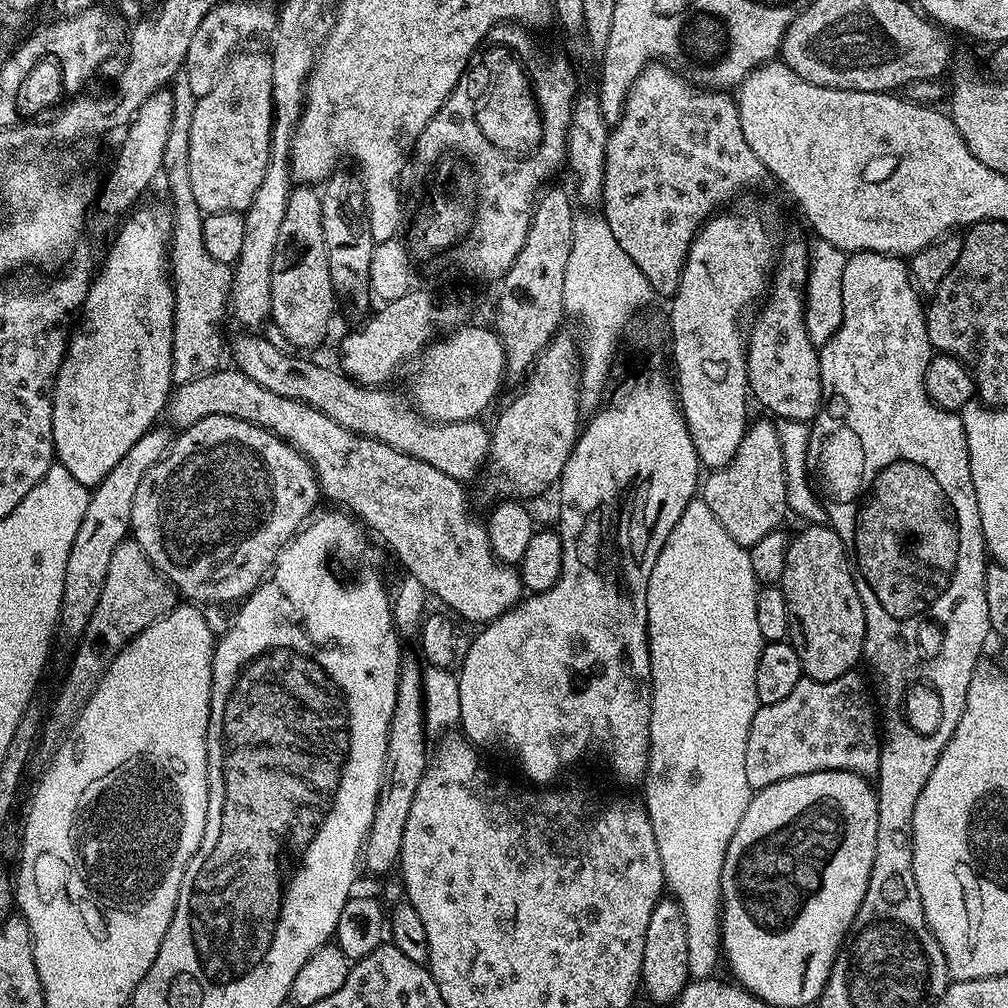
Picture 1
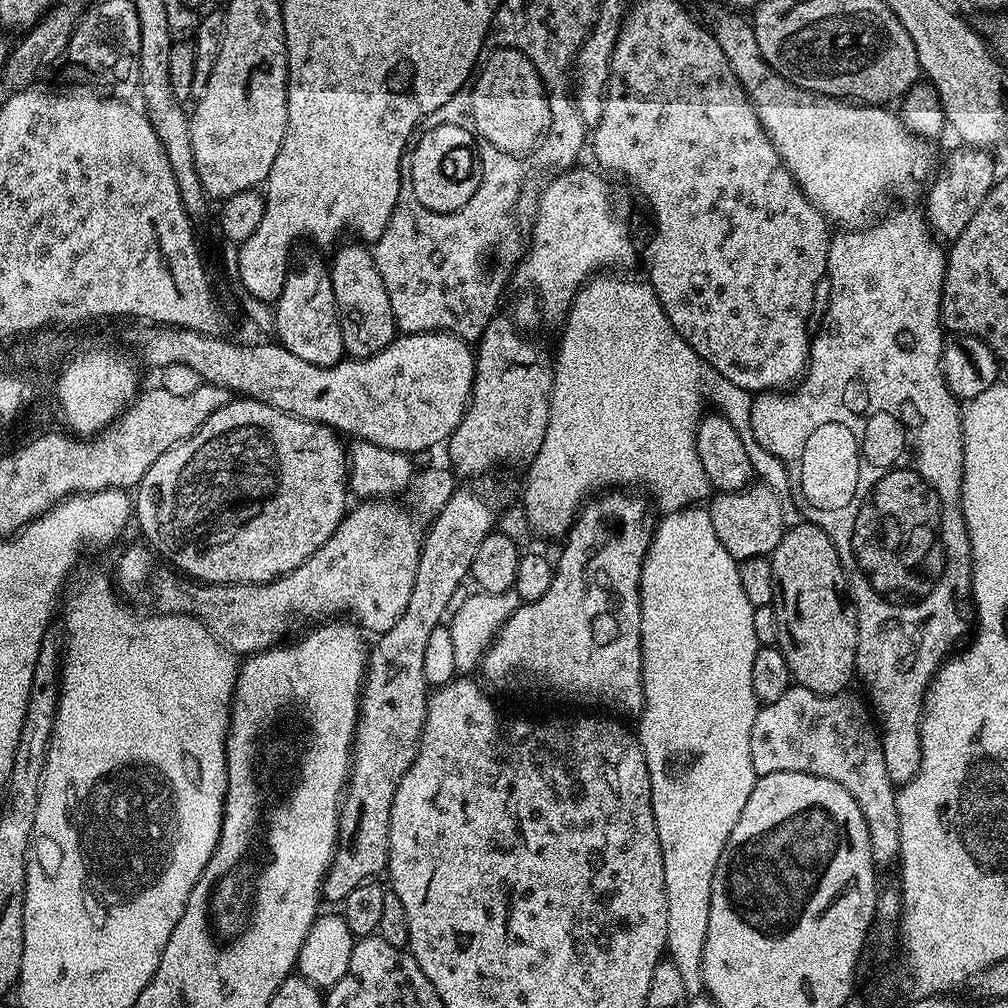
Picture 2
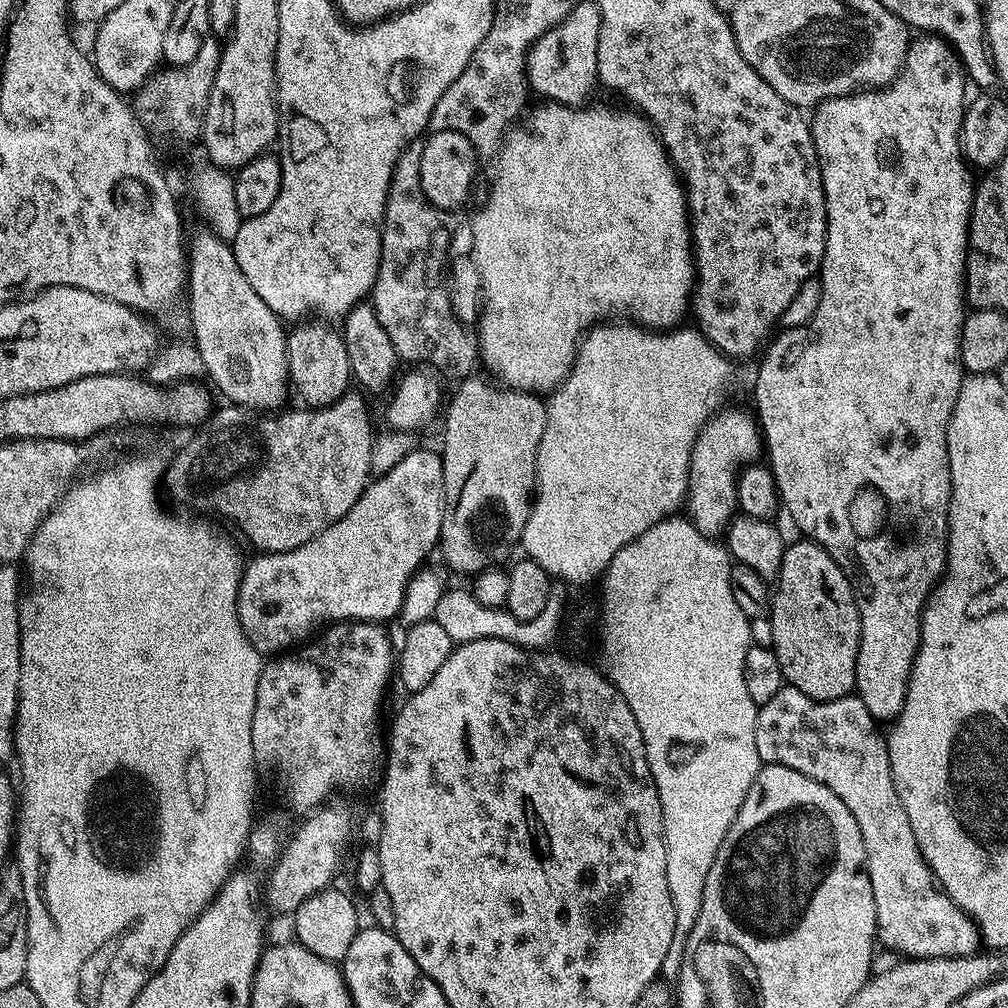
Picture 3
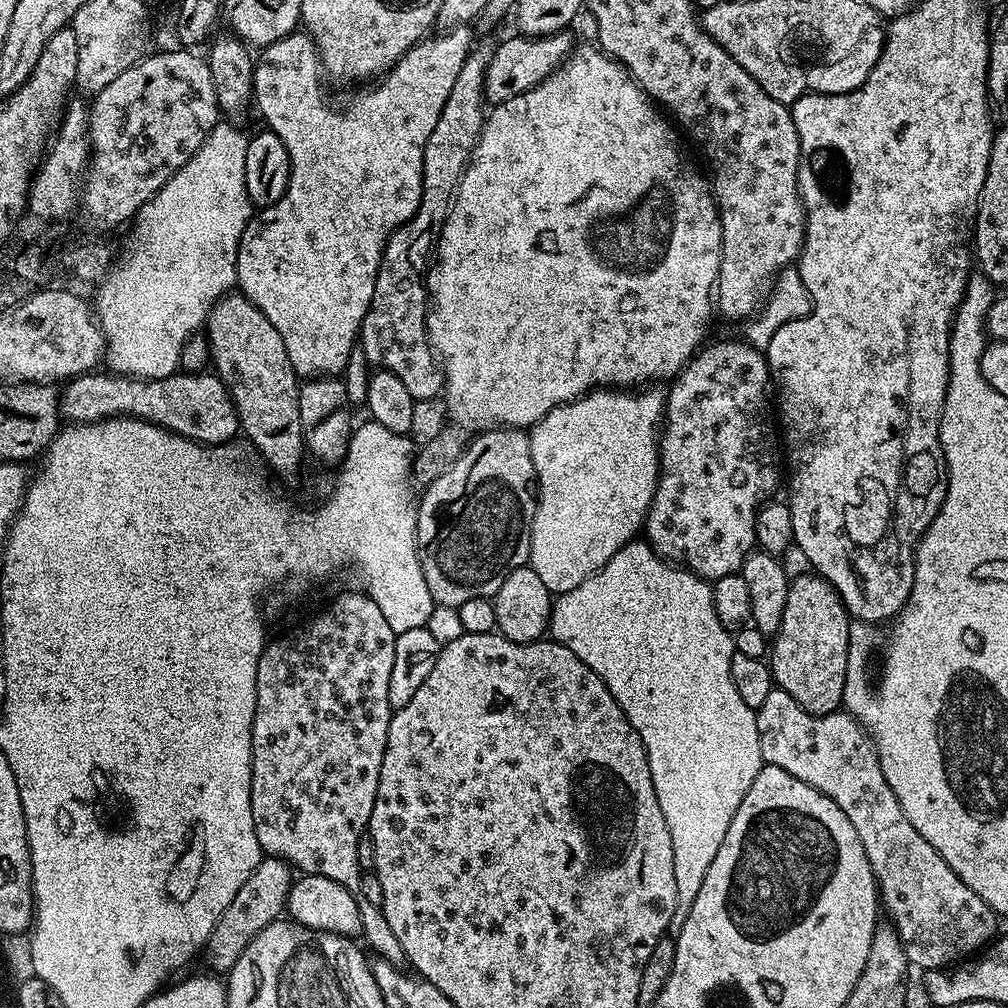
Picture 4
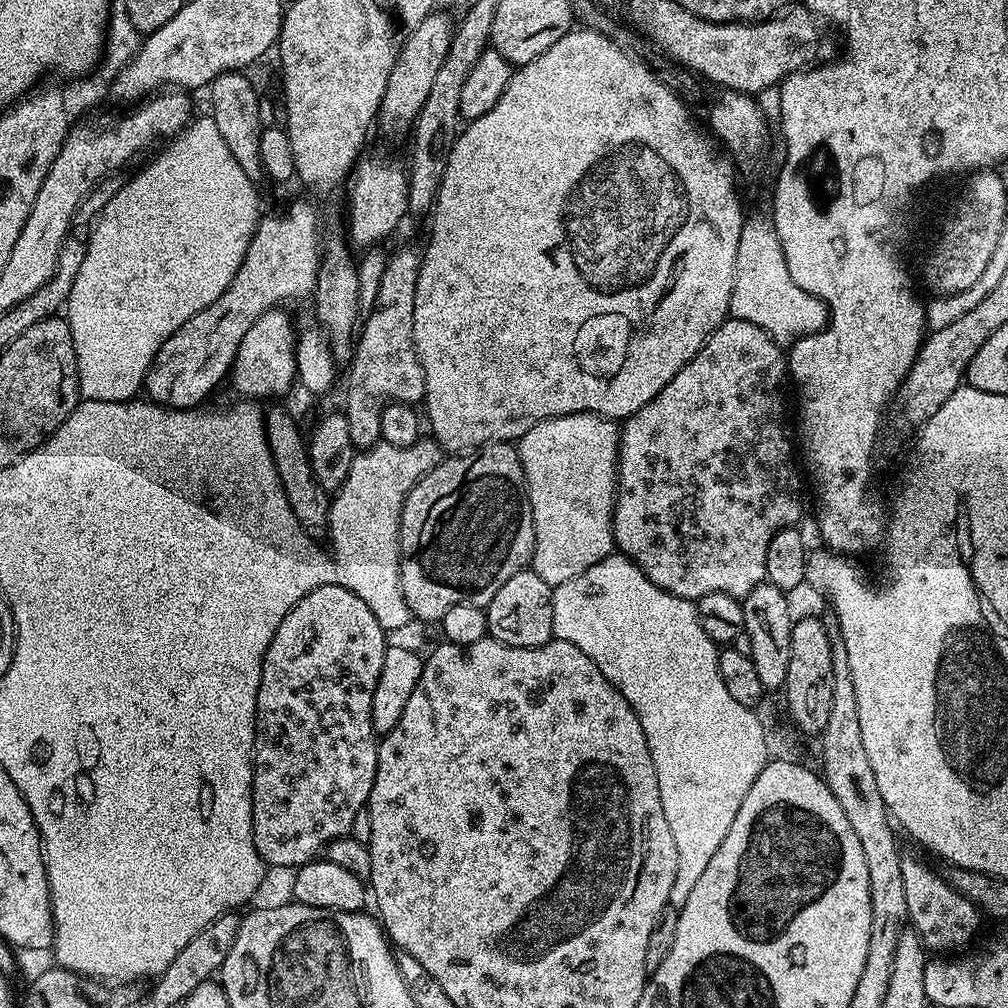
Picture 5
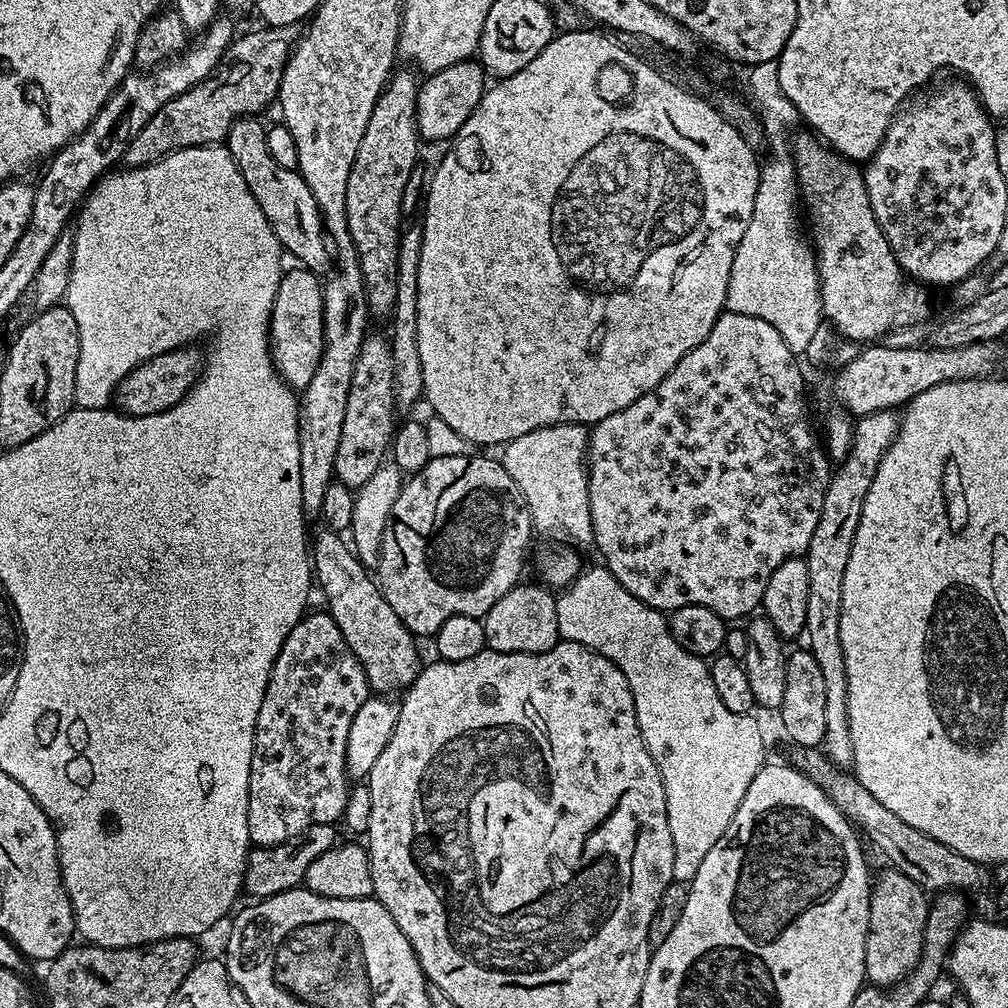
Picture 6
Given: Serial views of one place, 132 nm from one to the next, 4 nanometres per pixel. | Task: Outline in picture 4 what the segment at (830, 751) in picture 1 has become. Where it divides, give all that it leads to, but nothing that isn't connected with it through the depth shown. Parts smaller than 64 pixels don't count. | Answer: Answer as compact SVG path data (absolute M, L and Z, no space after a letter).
M775 686L755 713L764 764L778 766L778 770L794 774L798 782L806 782L806 786L814 786L814 790L826 794L850 818L854 830L858 830L862 850L866 850L876 879L879 903L896 927L909 965L917 964L920 970L955 966L979 953L997 935L997 913L910 826L910 818L902 810L894 790L890 790L886 774L882 774L876 745L867 728L847 710L821 716L810 714L786 690Z

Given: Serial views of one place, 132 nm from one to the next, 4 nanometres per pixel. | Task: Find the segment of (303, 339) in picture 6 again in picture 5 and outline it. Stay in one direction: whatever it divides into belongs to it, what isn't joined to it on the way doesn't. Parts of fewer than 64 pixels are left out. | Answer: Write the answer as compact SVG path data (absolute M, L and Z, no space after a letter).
M283 307L271 308L266 310L266 314L262 314L262 318L258 318L258 322L254 322L250 326L250 330L246 330L246 338L242 338L242 342L238 346L238 354L236 362L232 365L230 373L230 384L232 380L232 388L240 395L240 398L260 398L256 396L280 396L283 392L288 392L297 383L296 374L296 338L298 335L297 325L292 325L292 320L287 316Z

